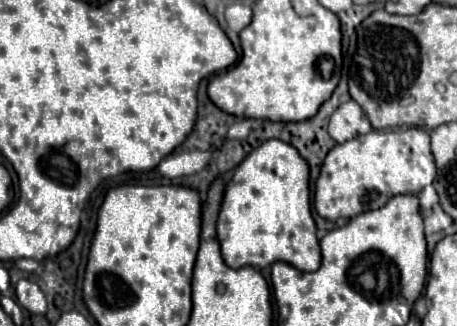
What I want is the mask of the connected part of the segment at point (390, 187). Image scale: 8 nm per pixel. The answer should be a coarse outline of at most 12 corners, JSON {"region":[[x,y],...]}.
{"region":[[424,128],[336,144],[314,206],[354,218],[432,184]]}

